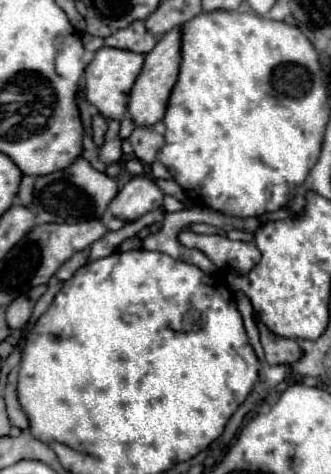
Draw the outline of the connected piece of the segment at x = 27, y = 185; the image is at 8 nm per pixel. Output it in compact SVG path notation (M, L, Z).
M24 175L22 177L22 185L20 185L20 191L18 191L18 199L22 201L22 205L30 207L30 197L32 197L32 191L34 191L34 179Z

